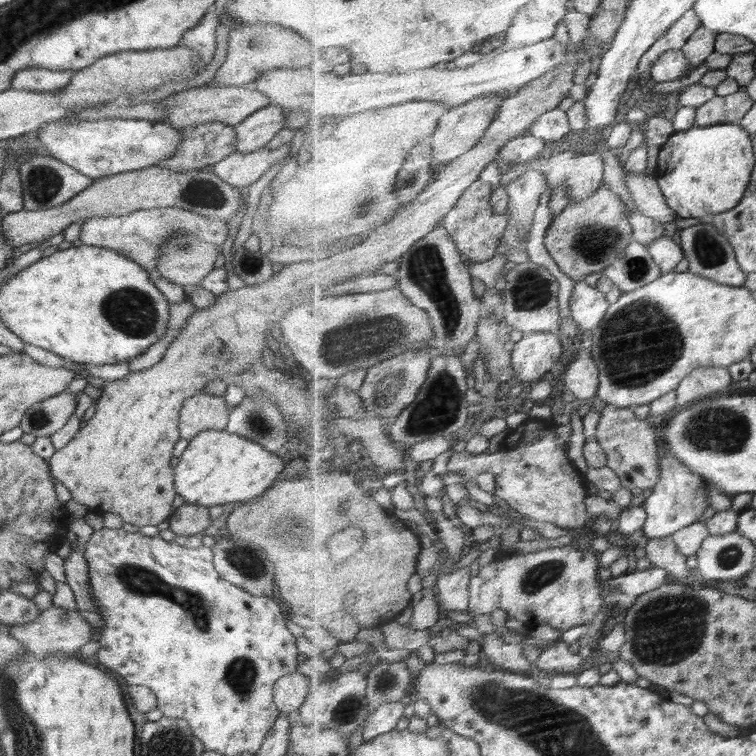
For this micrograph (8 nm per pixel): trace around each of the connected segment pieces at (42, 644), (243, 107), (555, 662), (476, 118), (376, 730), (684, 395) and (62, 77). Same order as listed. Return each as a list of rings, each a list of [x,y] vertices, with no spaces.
[[[53,605],[49,609],[42,610],[40,616],[30,623],[22,625],[9,625],[10,634],[27,648],[31,654],[38,658],[45,654],[72,655],[83,647],[96,633],[90,623],[74,610],[64,609]]]
[[[243,86],[194,87],[169,95],[165,99],[160,102],[168,112],[164,121],[177,129],[198,126],[205,122],[222,122],[226,126],[235,127],[256,110],[271,104],[271,100],[259,90],[248,90]]]
[[[559,640],[542,651],[536,660],[538,673],[579,673],[583,670],[585,658],[580,653],[572,652],[570,645]]]
[[[488,95],[478,97],[474,101],[464,103],[448,111],[439,123],[438,131],[430,138],[435,150],[436,167],[442,169],[452,161],[470,152],[486,135],[499,115],[500,107],[507,98],[504,95]]]
[[[404,702],[386,703],[377,708],[367,722],[364,741],[370,742],[382,734],[396,730],[400,720],[404,718],[406,704]]]
[[[701,367],[683,381],[678,390],[678,400],[682,408],[690,407],[706,396],[728,392],[732,386],[732,374],[728,367]]]
[[[26,68],[15,72],[11,87],[35,93],[58,93],[69,85],[73,73],[70,69]]]

